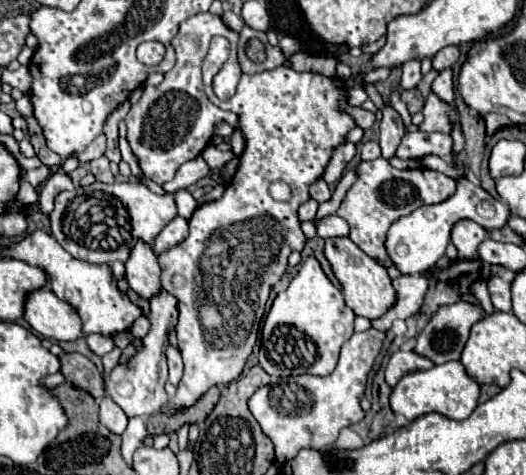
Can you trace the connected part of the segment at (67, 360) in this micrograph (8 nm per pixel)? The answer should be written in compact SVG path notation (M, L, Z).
M63 353L61 355L61 373L69 383L79 389L85 389L95 399L101 399L105 393L105 383L101 371L79 353Z

